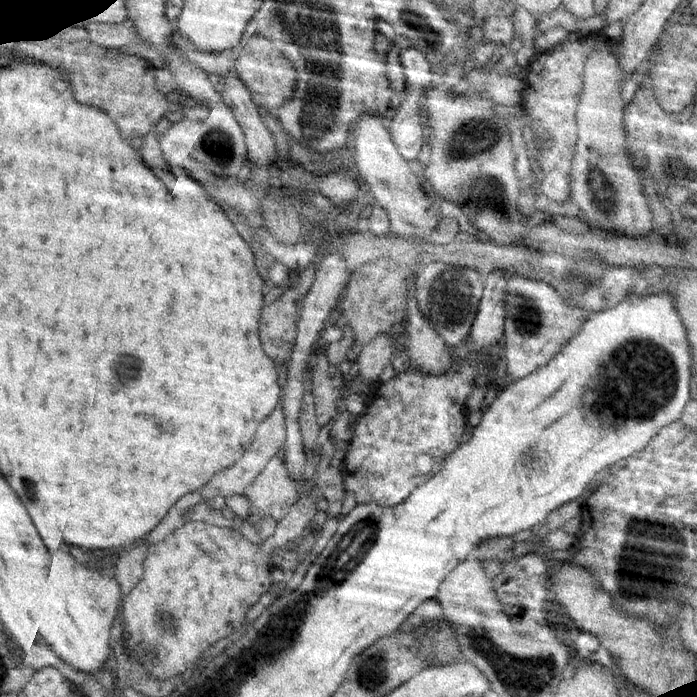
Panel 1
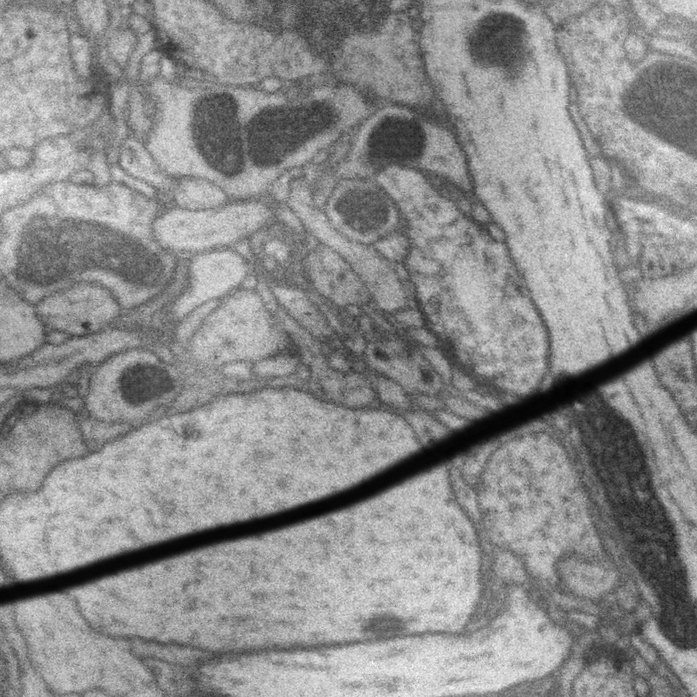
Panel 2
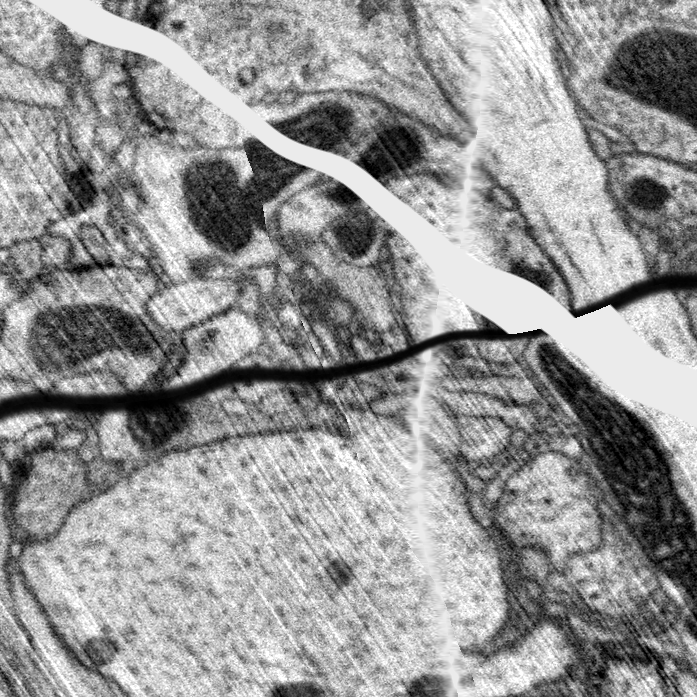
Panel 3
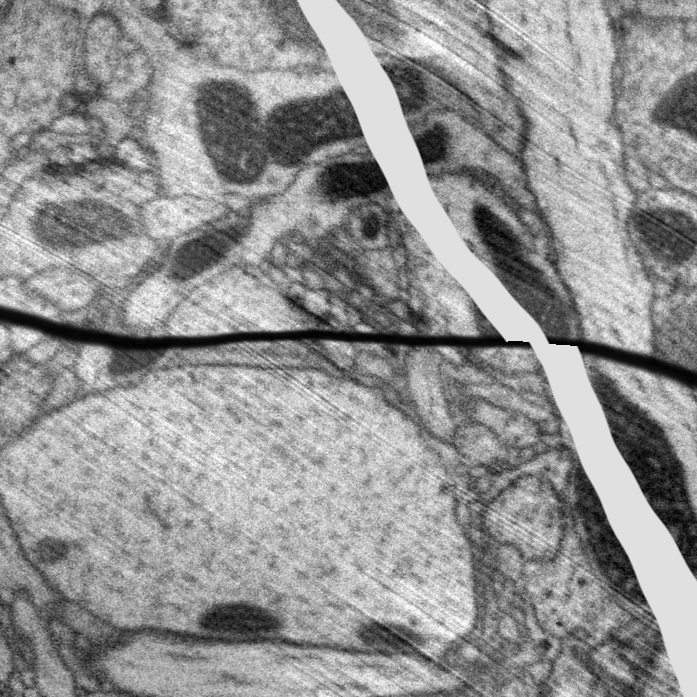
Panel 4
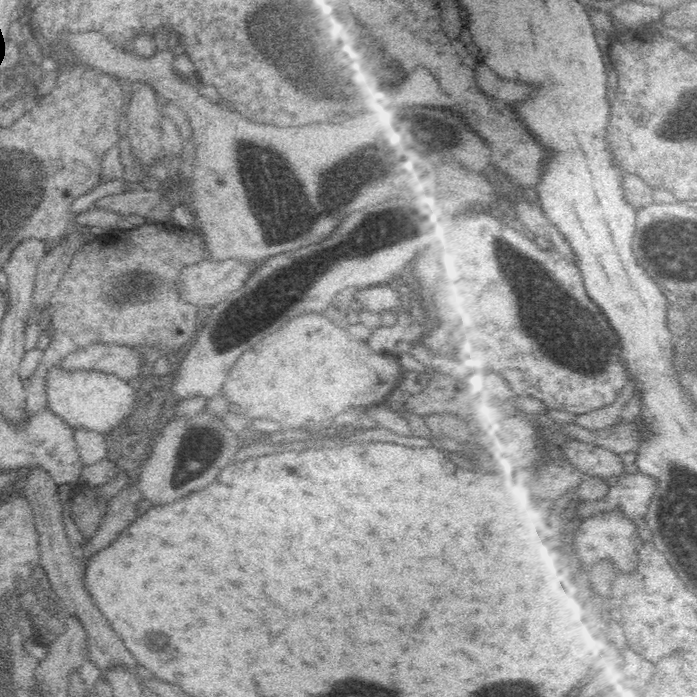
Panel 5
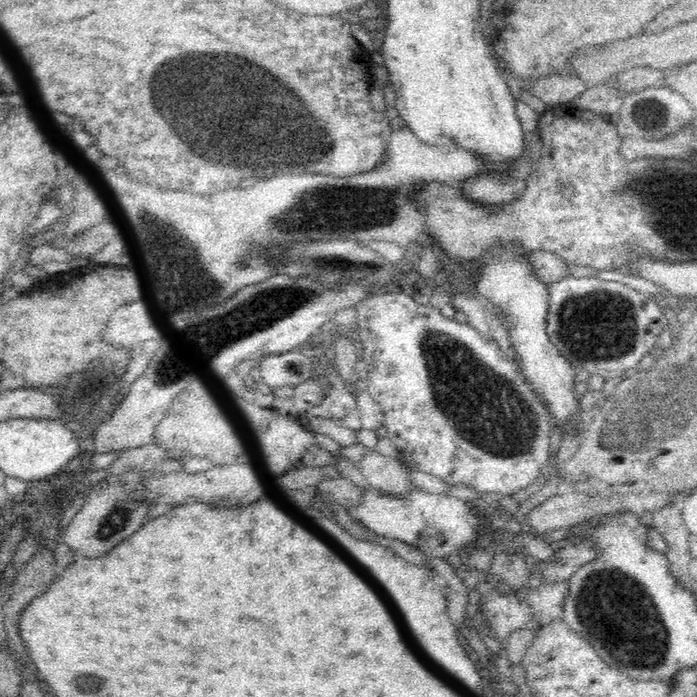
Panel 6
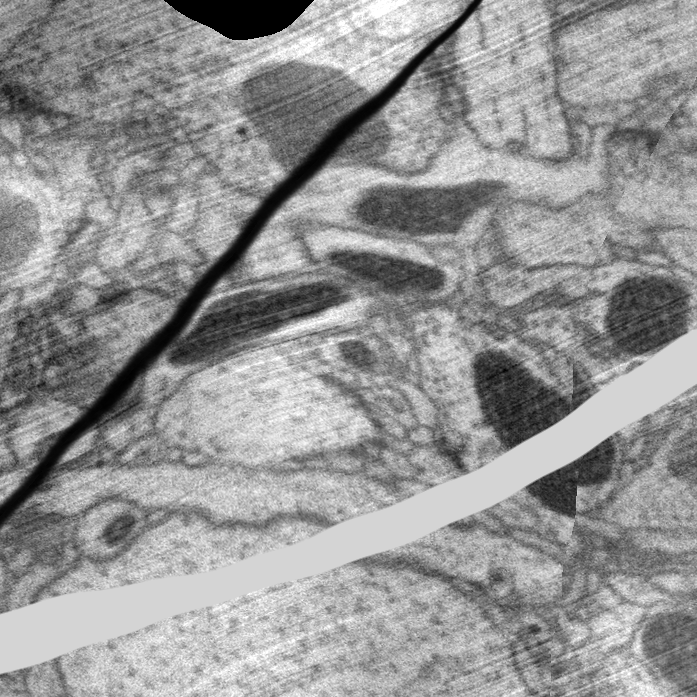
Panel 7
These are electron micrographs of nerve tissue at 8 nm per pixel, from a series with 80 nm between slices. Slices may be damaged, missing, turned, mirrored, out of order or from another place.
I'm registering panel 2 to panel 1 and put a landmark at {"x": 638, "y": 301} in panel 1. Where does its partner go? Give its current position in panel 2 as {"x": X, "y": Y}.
{"x": 424, "y": 24}

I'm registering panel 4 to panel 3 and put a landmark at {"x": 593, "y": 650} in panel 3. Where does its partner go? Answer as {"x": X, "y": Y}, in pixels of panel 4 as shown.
{"x": 540, "y": 667}

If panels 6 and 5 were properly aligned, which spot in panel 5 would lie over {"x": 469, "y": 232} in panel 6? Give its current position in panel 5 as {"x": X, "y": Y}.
{"x": 547, "y": 159}

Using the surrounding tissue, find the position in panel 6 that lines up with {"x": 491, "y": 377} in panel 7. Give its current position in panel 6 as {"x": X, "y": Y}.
{"x": 443, "y": 366}

